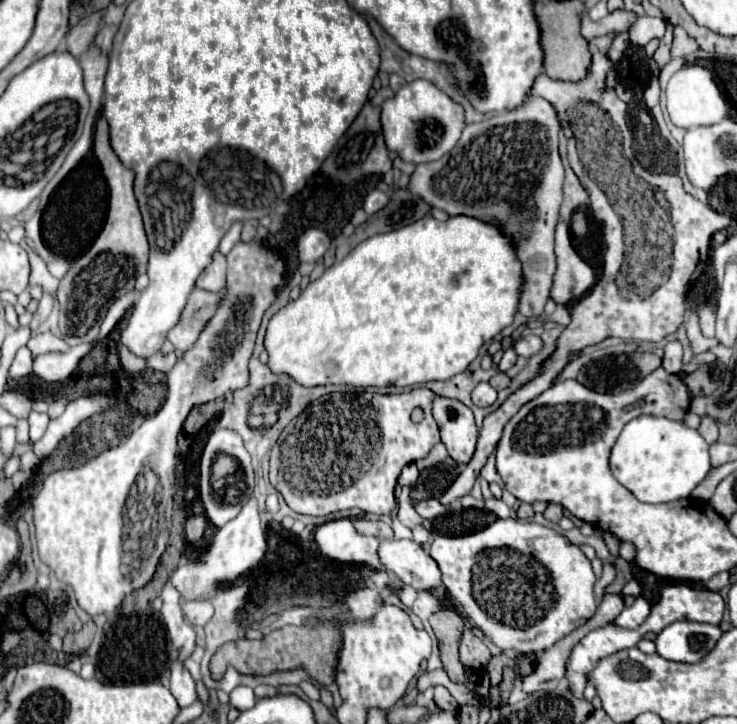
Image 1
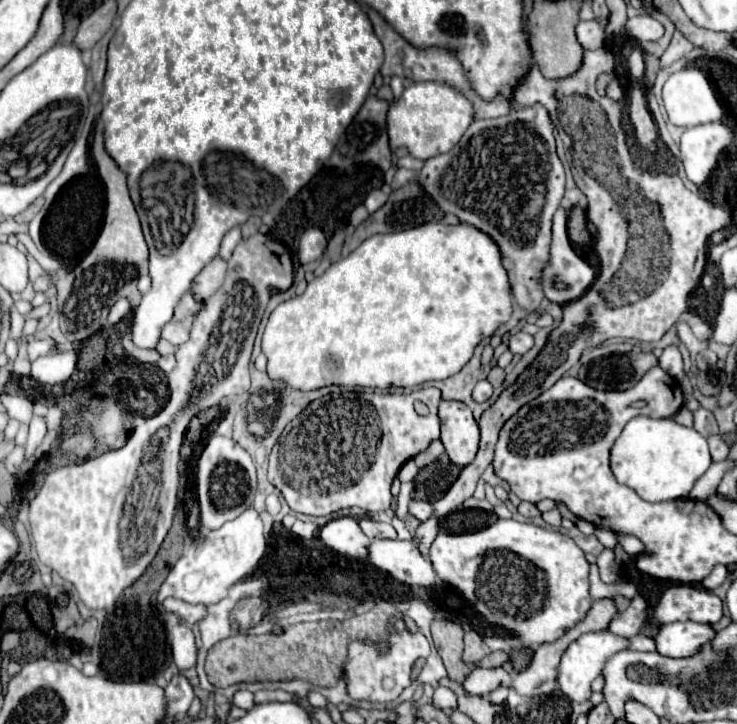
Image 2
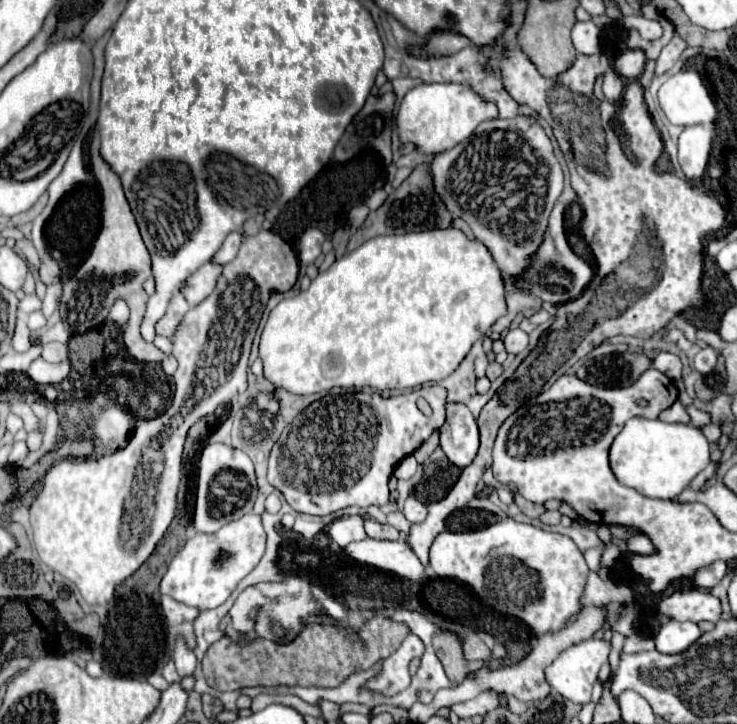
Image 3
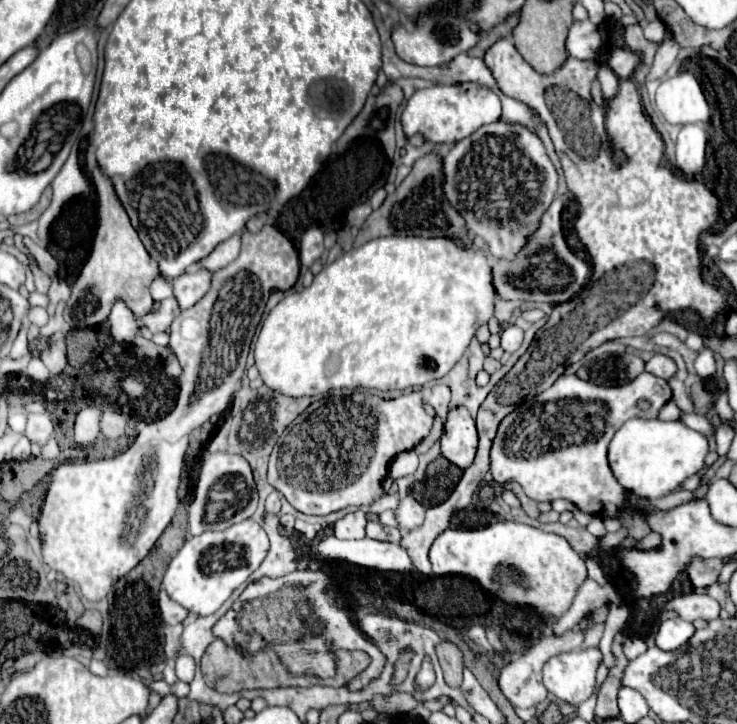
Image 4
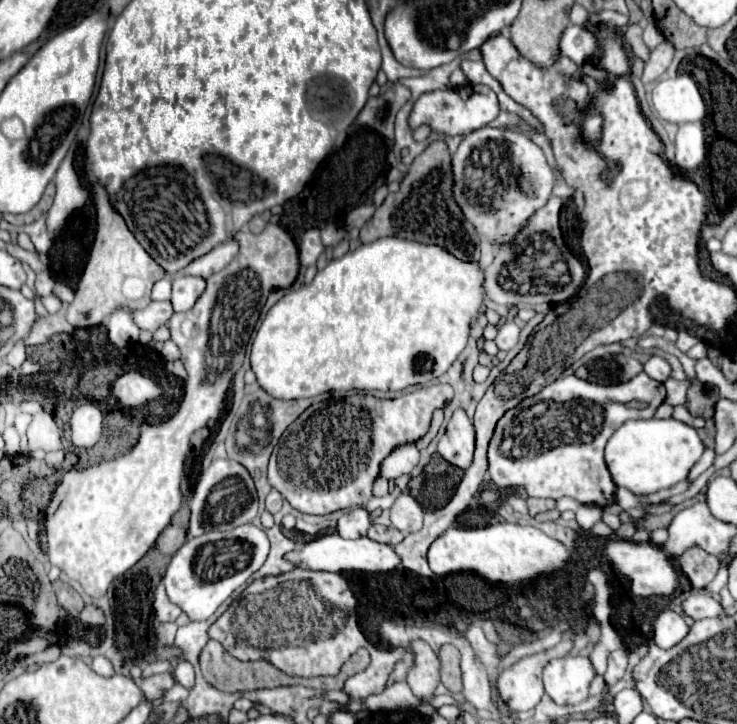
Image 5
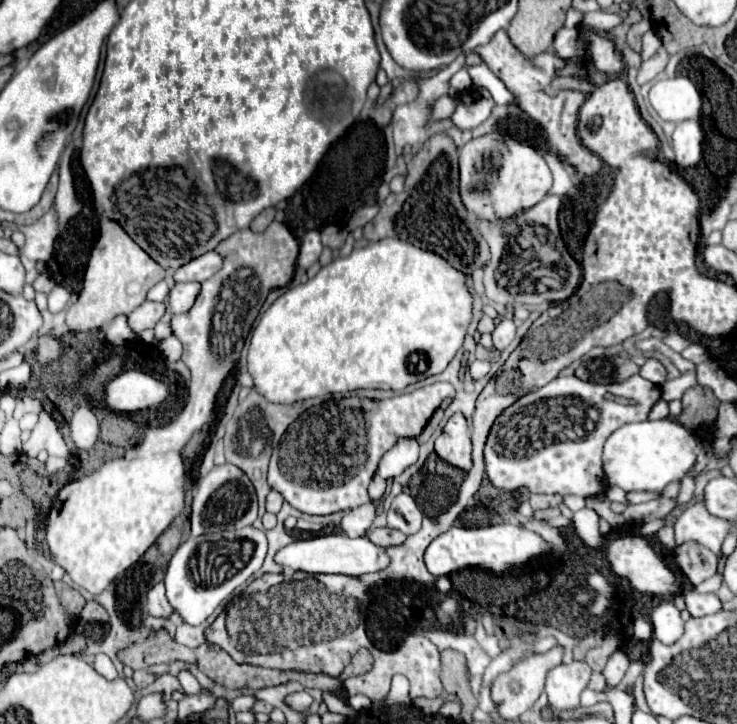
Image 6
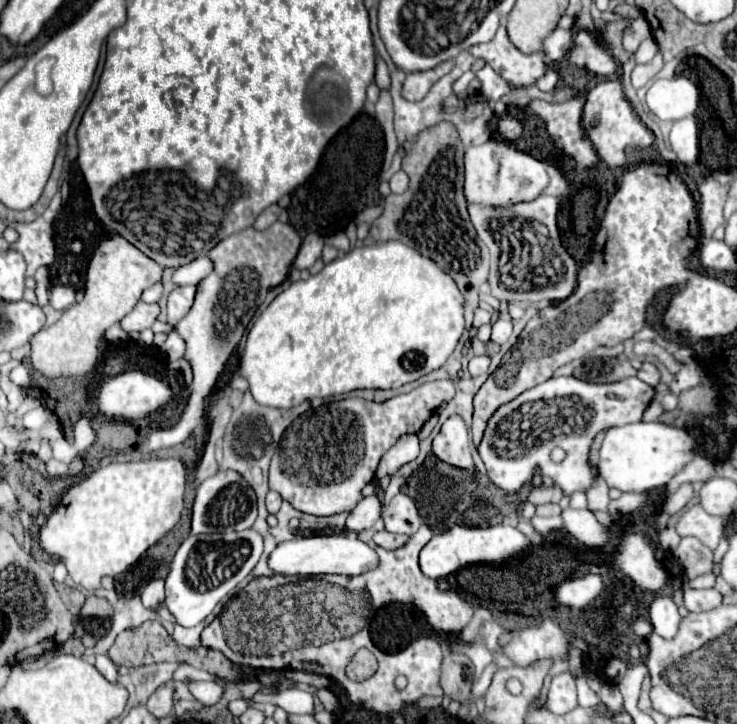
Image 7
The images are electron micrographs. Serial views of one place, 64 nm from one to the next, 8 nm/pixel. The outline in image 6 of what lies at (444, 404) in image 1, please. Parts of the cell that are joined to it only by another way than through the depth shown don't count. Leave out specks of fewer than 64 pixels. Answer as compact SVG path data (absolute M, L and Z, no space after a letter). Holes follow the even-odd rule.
M458 412L454 414L444 432L434 442L434 452L448 464L470 470L472 468L472 444L470 444L470 428L466 418Z

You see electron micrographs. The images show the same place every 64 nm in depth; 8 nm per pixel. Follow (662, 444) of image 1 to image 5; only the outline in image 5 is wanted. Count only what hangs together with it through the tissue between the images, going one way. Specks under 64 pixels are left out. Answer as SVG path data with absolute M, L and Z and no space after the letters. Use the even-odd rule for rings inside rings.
M650 418L622 424L608 440L604 460L616 486L628 488L634 494L652 494L682 482L702 452L704 444L692 426L674 418Z

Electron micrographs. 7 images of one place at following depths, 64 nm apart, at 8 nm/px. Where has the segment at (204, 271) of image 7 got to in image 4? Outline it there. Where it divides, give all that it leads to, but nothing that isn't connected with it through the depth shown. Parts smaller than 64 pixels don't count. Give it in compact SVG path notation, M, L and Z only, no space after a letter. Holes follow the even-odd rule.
M236 234L224 242L220 242L206 258L202 258L198 262L198 266L208 272L216 272L216 270L228 266L238 256L238 252L240 252L240 236Z

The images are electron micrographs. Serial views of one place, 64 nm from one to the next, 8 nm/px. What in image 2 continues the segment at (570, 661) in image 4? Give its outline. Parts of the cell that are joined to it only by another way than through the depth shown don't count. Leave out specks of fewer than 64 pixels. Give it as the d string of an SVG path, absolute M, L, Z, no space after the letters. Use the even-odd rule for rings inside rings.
M604 630L604 632L590 632L590 634L580 636L578 640L574 640L574 642L566 648L566 652L564 652L564 656L562 656L562 660L560 660L558 668L556 668L556 672L558 672L558 676L556 676L558 688L560 688L570 700L574 700L574 702L590 700L590 694L592 694L590 684L592 684L592 680L602 672L606 660L608 660L610 656L614 656L616 652L624 650L626 646L628 646L628 640L626 640L626 638L614 636L614 634L608 632L608 630Z

